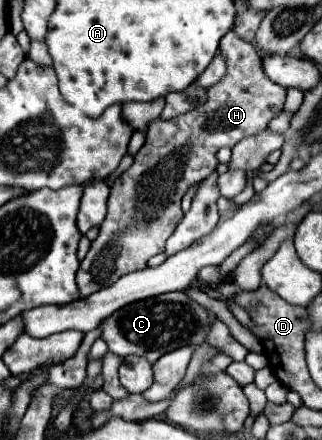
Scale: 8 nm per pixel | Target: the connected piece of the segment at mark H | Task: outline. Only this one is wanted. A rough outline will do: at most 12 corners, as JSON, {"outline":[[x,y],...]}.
{"outline":[[228,31],[206,105],[158,119],[108,197],[80,299],[144,269],[216,151],[260,133],[286,89]]}

